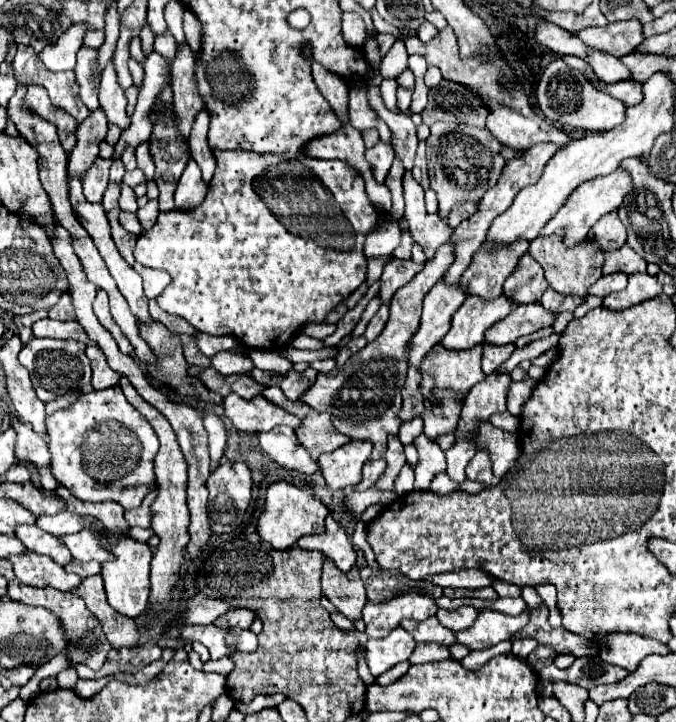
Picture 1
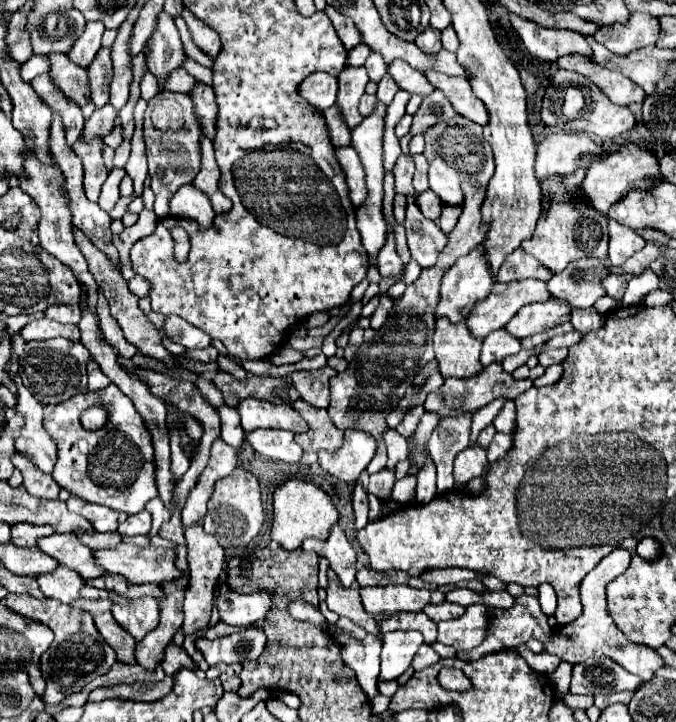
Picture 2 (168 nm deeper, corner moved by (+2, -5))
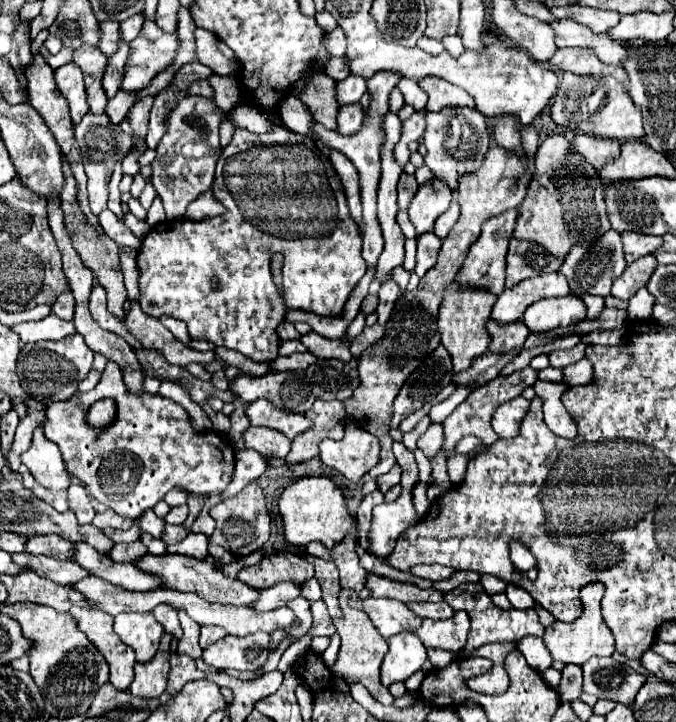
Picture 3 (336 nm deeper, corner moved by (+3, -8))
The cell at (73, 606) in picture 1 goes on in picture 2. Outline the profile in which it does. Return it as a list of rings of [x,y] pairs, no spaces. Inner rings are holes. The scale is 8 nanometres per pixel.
[[[14,594],[6,596],[6,606],[20,616],[42,622],[44,626],[48,626],[54,632],[54,642],[42,654],[40,664],[38,664],[40,672],[46,680],[46,688],[42,692],[42,702],[46,706],[62,704],[68,694],[80,692],[96,676],[106,674],[108,668],[116,662],[112,648],[102,640],[100,632],[94,626],[94,620],[88,612],[78,610],[70,604],[62,604],[60,600],[54,600],[54,598],[38,600],[32,596],[14,596]]]

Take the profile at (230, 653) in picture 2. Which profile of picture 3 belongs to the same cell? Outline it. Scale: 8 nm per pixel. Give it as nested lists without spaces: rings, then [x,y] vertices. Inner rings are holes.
[[[259,631],[247,637],[227,635],[221,641],[211,643],[203,649],[203,661],[215,669],[237,669],[237,671],[253,671],[267,661],[267,643],[269,635]]]

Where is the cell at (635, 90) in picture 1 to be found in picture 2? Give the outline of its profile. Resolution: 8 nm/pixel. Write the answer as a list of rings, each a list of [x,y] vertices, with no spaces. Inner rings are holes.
[[[568,54],[558,60],[560,68],[574,70],[586,78],[590,78],[602,92],[610,96],[616,104],[640,104],[644,100],[644,90],[638,84],[632,84],[626,76],[620,76],[620,72],[612,72],[596,62],[592,62],[588,56],[582,54]]]

